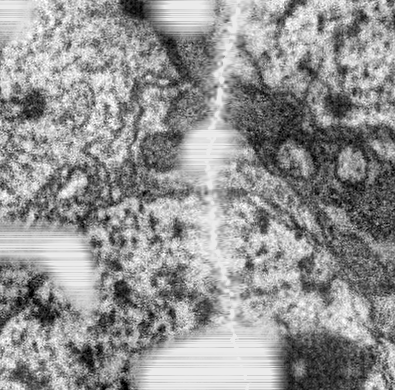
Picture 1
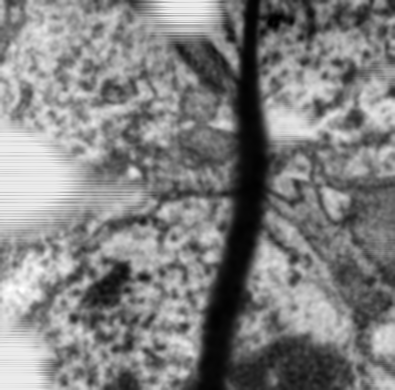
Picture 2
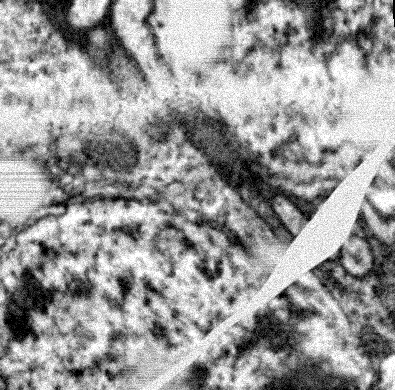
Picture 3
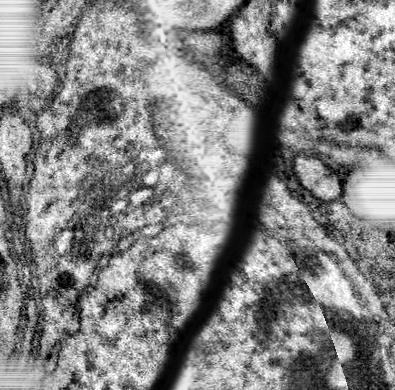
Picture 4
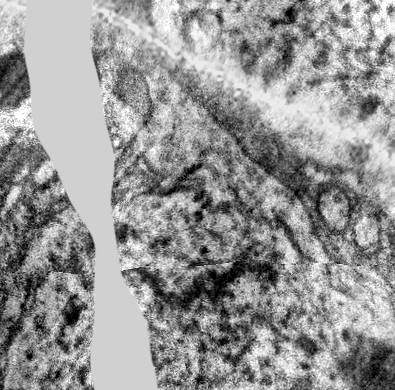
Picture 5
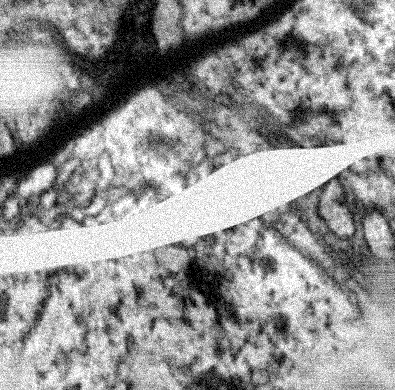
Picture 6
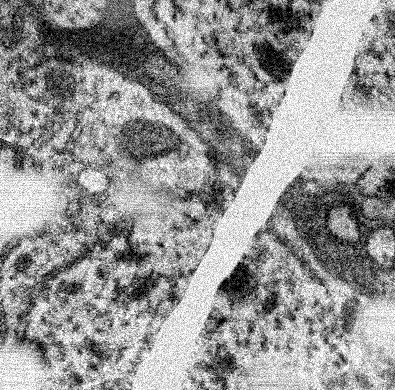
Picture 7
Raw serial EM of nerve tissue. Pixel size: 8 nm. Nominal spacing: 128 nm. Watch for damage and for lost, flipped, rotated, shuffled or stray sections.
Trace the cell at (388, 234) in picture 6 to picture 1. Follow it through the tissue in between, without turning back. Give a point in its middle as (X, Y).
(352, 163)

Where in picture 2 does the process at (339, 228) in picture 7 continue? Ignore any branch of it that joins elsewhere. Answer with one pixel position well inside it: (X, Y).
(283, 186)

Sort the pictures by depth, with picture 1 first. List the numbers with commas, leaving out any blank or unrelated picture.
1, 2, 3, 4, 5, 6, 7

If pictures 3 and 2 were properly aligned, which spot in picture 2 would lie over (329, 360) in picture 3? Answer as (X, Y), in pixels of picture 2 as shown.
(313, 323)

